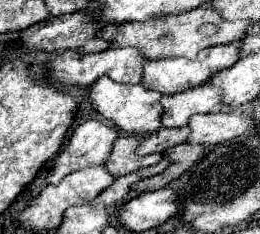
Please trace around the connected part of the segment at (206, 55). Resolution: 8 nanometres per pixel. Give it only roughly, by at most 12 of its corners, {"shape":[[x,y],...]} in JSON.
{"shape":[[239,43],[203,49],[195,59],[147,61],[141,83],[181,93],[233,67]]}

